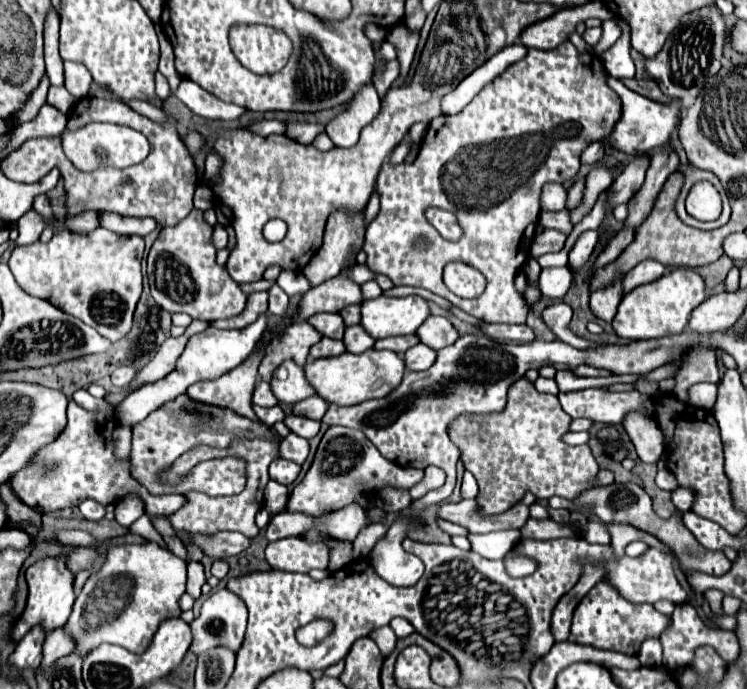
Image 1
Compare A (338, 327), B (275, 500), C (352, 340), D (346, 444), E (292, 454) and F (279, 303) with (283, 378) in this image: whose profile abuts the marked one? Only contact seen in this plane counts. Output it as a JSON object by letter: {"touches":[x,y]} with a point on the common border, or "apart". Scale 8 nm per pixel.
{"A":"apart","B":"apart","C":"apart","D":"apart","E":"apart","F":"apart"}

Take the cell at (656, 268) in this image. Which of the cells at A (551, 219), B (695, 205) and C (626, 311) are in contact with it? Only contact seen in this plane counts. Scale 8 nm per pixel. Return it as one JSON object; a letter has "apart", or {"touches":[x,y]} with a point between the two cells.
{"A":"apart","B":"apart","C":{"touches":[647,283]}}

